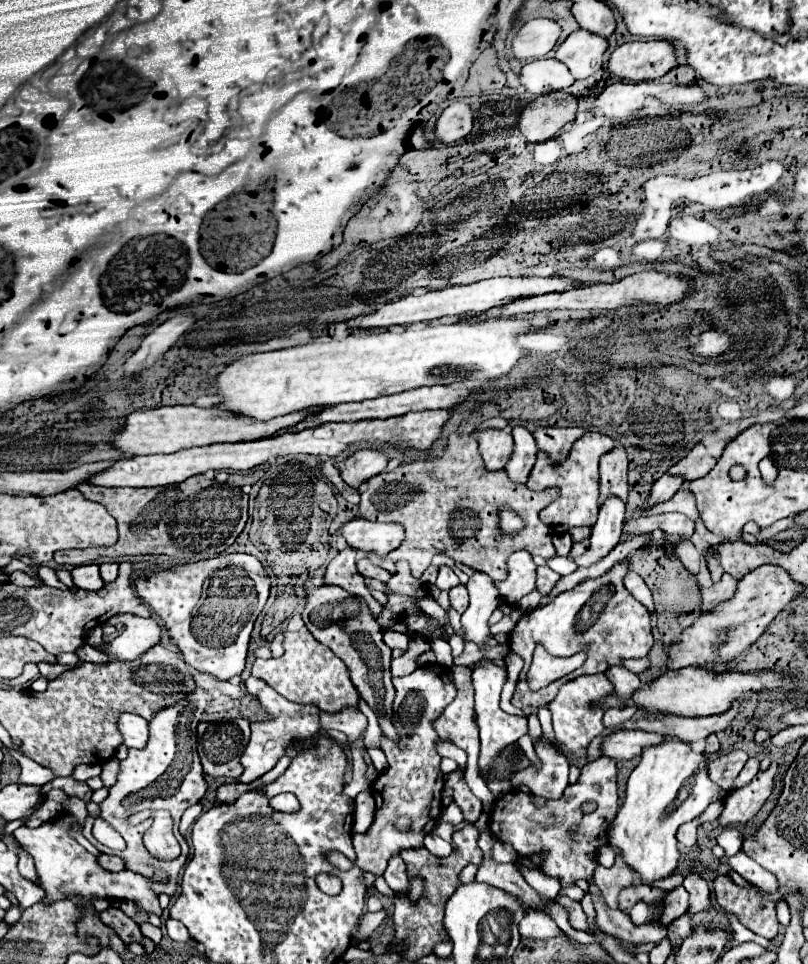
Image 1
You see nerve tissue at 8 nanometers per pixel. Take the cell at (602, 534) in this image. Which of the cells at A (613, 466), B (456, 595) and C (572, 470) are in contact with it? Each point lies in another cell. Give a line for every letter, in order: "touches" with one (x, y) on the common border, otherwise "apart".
A: touches (612, 497)
B: apart
C: touches (597, 517)

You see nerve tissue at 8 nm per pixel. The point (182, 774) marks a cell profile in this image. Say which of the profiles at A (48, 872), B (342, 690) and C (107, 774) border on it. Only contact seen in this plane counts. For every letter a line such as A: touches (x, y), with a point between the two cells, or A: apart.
A: touches (131, 871)
B: apart
C: touches (116, 775)

